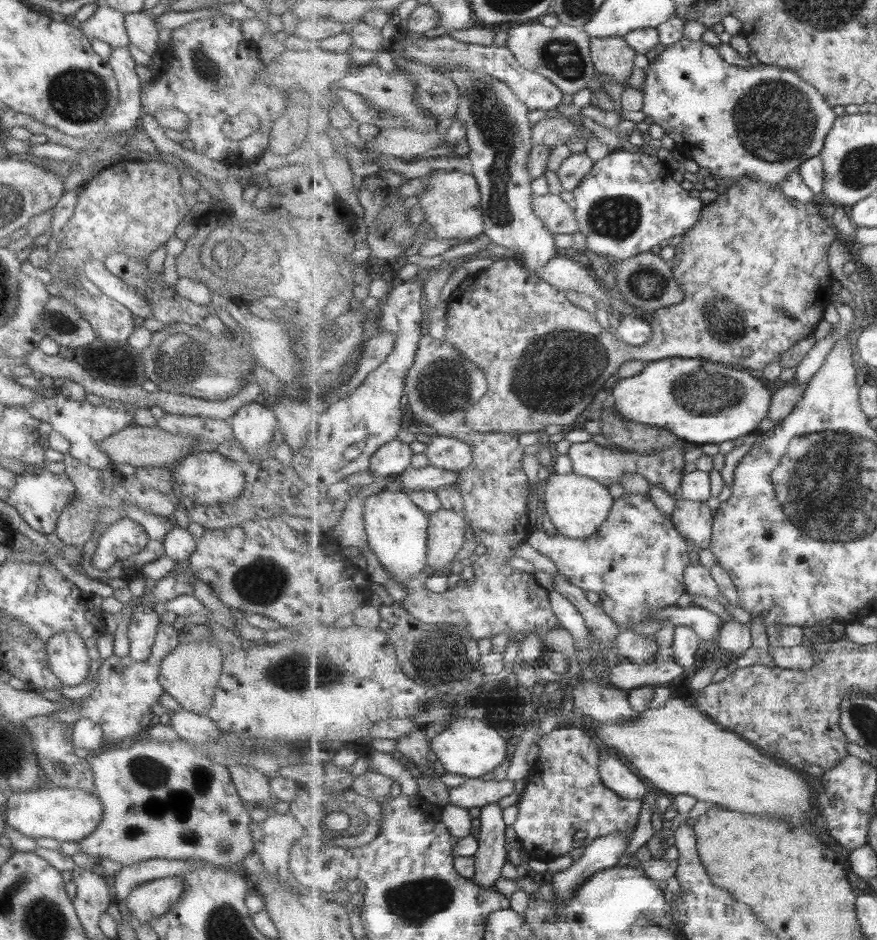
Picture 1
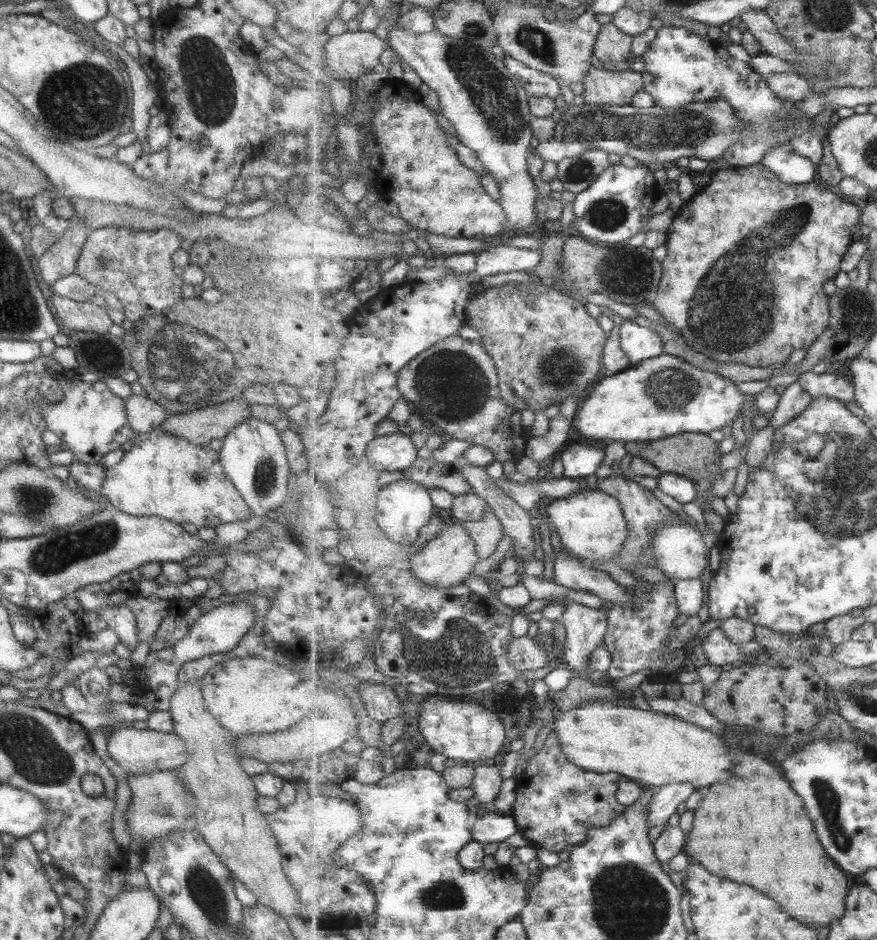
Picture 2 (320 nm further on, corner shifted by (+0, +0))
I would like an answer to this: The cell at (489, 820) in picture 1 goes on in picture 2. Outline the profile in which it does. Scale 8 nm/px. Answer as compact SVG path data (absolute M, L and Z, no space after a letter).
M487 759L476 767L476 776L470 788L473 788L480 804L494 804L495 798L502 792L503 782L501 769L495 764L495 760Z

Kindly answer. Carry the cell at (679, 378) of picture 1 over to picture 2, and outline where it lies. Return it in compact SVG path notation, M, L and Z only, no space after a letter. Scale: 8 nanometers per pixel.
M663 353L613 376L603 377L576 410L574 426L583 437L606 442L648 442L684 433L709 434L731 425L745 402L735 382Z

